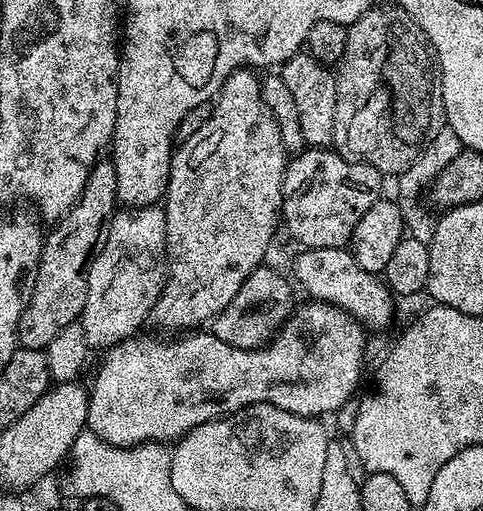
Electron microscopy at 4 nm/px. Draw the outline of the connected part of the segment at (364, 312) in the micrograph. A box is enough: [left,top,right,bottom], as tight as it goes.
[295,247,396,332]

